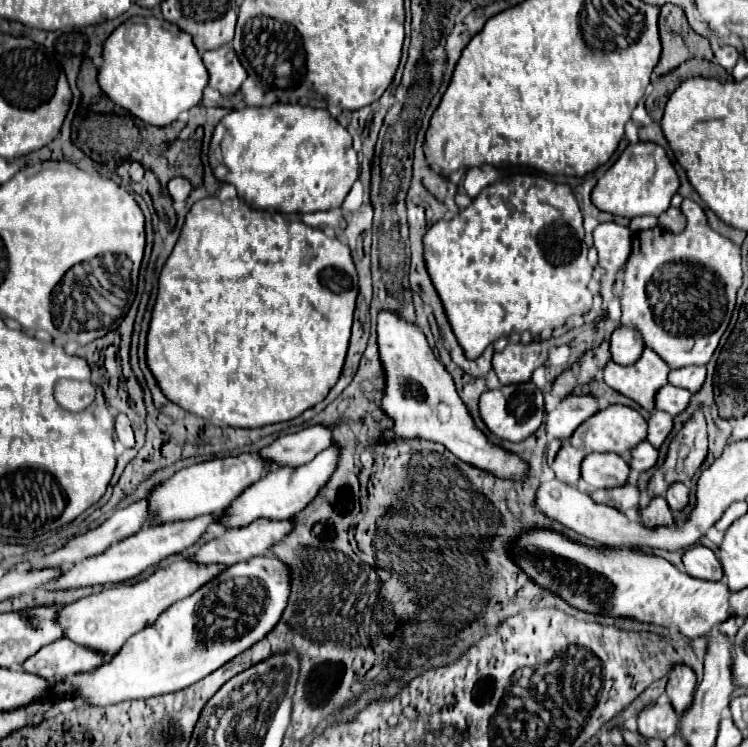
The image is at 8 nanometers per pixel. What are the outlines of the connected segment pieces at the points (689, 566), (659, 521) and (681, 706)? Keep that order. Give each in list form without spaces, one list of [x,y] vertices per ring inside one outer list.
[[[704,546],[688,548],[686,554],[682,556],[682,562],[684,562],[686,574],[692,578],[718,582],[724,576],[722,564],[718,562],[718,558],[714,556],[714,552],[710,548],[704,548]]]
[[[654,498],[646,508],[640,510],[640,520],[646,528],[658,528],[658,526],[672,526],[674,518],[668,508],[668,502],[664,498]]]
[[[674,666],[668,674],[666,694],[674,706],[674,710],[682,716],[692,706],[692,696],[696,692],[696,674],[688,666]]]

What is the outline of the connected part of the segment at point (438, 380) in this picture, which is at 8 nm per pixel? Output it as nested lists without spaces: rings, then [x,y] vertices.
[[[380,310],[376,320],[376,332],[378,332],[378,354],[382,370],[386,374],[386,388],[382,390],[380,410],[388,418],[392,418],[394,426],[400,428],[400,432],[404,432],[404,436],[400,436],[400,432],[396,432],[396,428],[392,426],[382,434],[378,442],[386,444],[398,438],[424,438],[430,442],[440,442],[460,460],[476,468],[488,470],[498,478],[524,480],[528,468],[526,462],[490,444],[486,436],[474,426],[468,410],[464,408],[464,402],[460,400],[454,388],[452,376],[436,360],[420,328],[414,322],[404,320],[394,310]]]

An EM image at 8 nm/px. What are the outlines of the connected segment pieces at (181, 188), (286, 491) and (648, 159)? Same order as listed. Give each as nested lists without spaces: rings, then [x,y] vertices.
[[[172,178],[166,188],[168,188],[168,194],[172,196],[174,202],[184,202],[192,190],[192,186],[186,178]]]
[[[330,446],[328,450],[320,452],[312,462],[300,466],[300,468],[278,468],[278,470],[268,470],[260,482],[248,486],[216,520],[216,524],[228,528],[244,528],[260,518],[266,520],[288,520],[296,516],[300,510],[304,510],[318,490],[328,482],[330,474],[336,470],[338,464],[338,448]]]
[[[636,142],[628,144],[618,160],[610,166],[610,170],[598,180],[592,190],[592,202],[598,210],[616,216],[660,216],[670,208],[670,200],[678,192],[678,188],[680,180],[666,150],[654,142]]]

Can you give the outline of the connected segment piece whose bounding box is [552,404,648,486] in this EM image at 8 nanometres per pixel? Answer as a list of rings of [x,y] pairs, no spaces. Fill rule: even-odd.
[[[610,404],[608,408],[602,408],[600,412],[590,416],[584,424],[580,424],[570,438],[562,440],[560,450],[552,462],[552,470],[556,478],[562,480],[564,484],[578,486],[580,462],[588,452],[616,452],[620,456],[626,456],[636,444],[646,440],[646,436],[648,436],[648,424],[638,410],[622,404]]]

